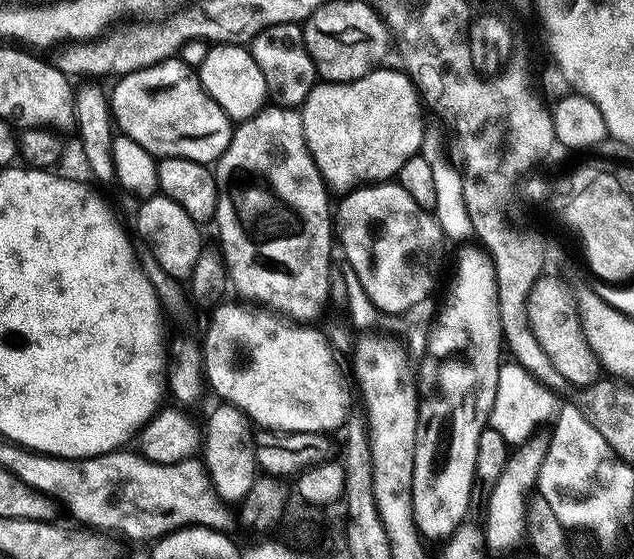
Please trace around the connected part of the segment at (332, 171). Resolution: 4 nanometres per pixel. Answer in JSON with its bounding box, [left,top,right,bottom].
[301,66,425,190]

